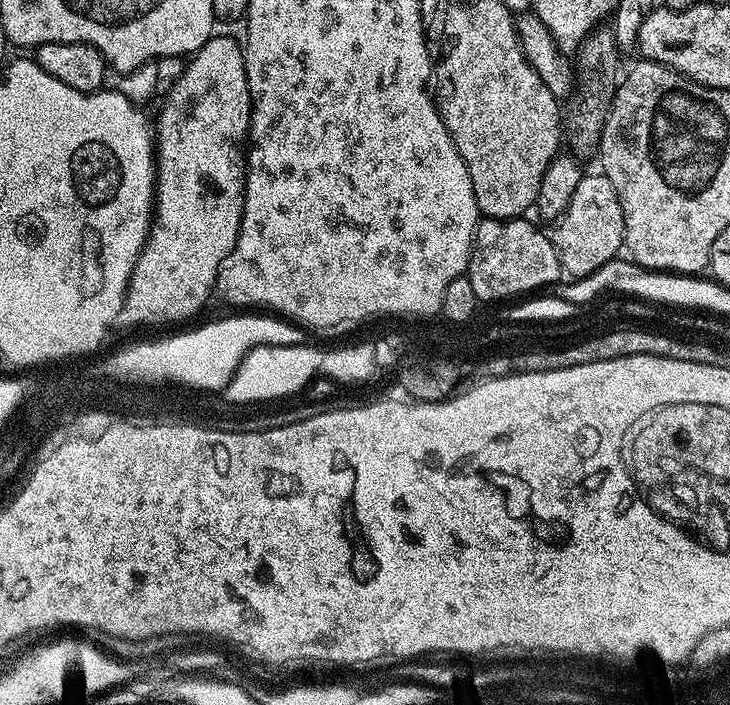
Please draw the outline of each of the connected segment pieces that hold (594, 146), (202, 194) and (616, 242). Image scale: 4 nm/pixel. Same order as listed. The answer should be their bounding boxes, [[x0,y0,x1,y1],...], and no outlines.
[[564,26,620,160],[125,34,252,326],[551,174,624,278]]

